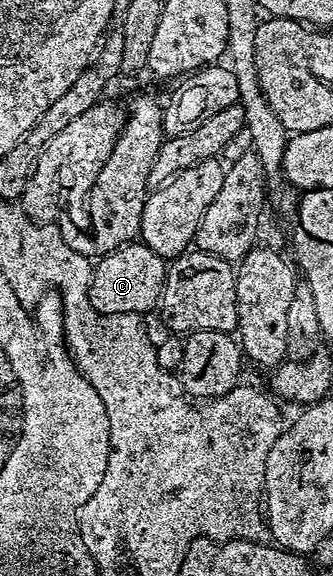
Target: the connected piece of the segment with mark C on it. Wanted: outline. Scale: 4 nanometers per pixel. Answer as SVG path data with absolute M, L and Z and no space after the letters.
M135 242L109 252L97 261L90 278L90 301L100 314L147 314L159 307L162 287L166 284L167 261L147 244Z

